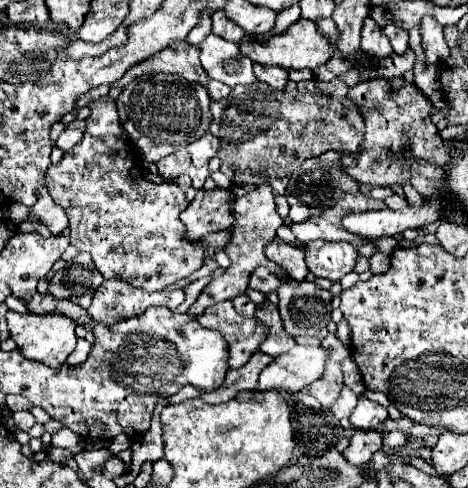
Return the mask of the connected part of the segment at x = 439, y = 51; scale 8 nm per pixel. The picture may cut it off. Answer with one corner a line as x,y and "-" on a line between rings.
425,16
421,20
421,46
425,50
429,64
441,64
449,56
449,48
443,38
443,26
433,20
433,16

